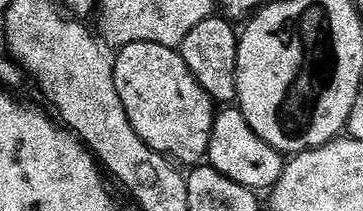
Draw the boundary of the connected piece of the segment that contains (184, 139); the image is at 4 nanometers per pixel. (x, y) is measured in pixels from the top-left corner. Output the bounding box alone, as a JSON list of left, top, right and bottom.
[113,43,217,168]

